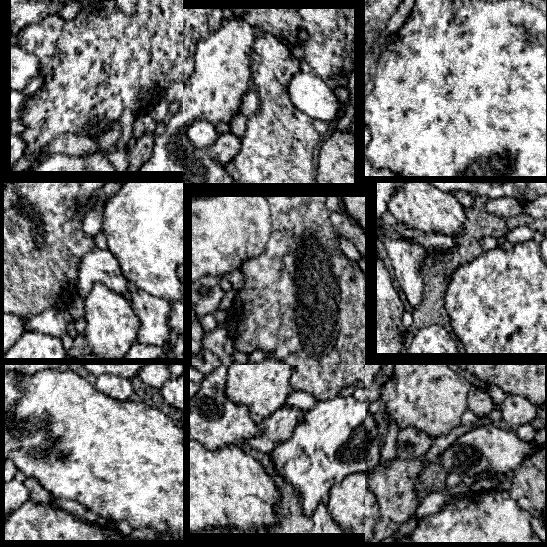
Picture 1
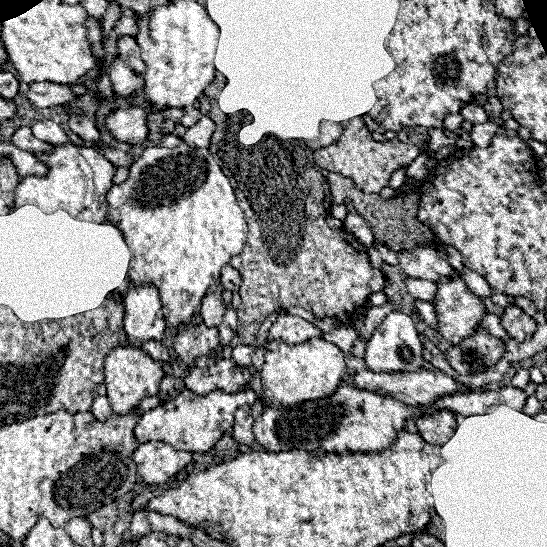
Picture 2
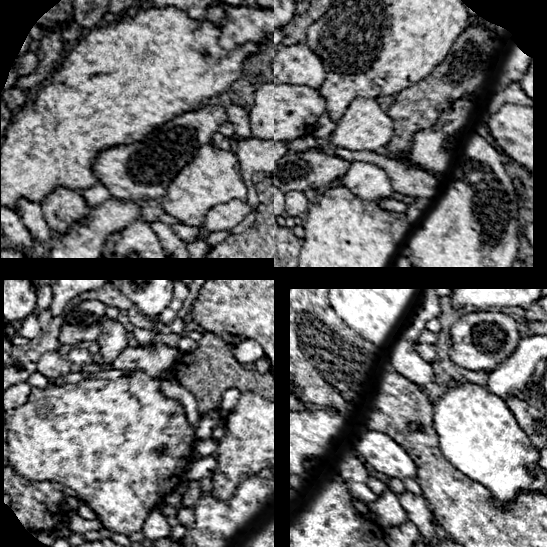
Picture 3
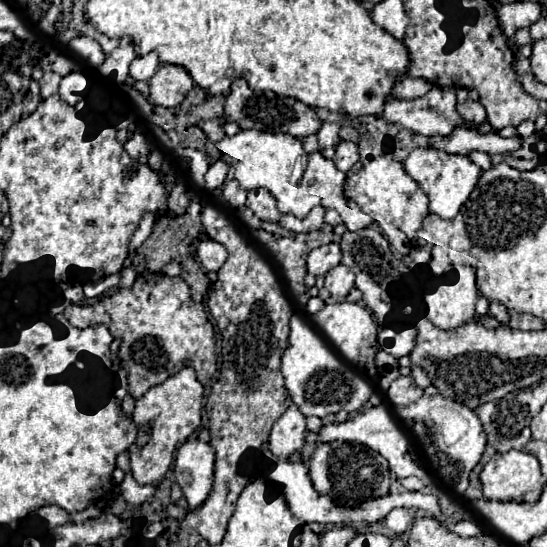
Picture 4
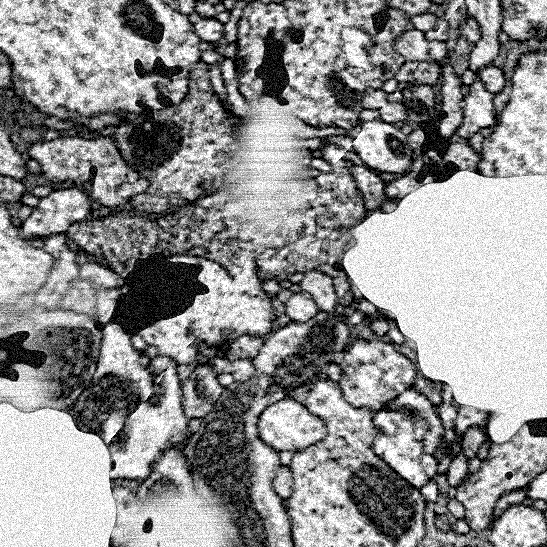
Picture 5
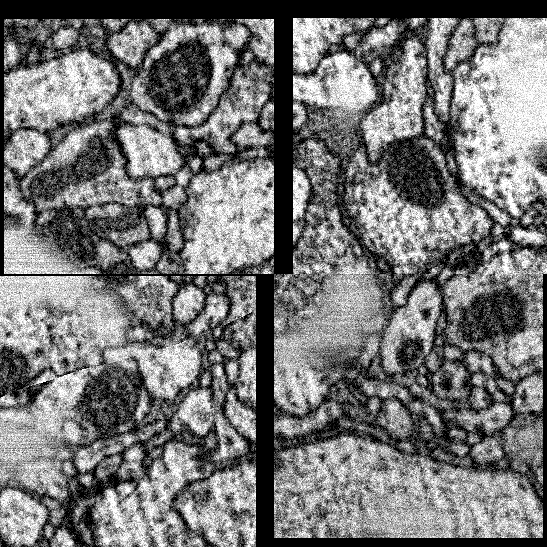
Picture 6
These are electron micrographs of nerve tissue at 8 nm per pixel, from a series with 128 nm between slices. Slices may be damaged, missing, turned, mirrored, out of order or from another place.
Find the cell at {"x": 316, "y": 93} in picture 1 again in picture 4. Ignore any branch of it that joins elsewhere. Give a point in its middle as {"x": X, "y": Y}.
{"x": 193, "y": 466}

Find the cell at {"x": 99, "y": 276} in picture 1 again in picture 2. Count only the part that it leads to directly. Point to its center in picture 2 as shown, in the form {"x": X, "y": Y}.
{"x": 143, "y": 316}

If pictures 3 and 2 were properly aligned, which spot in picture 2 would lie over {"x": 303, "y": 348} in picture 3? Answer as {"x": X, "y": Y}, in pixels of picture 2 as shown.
{"x": 300, "y": 218}

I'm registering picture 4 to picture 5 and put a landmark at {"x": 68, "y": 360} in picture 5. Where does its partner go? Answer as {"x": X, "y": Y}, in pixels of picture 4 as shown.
{"x": 357, "y": 476}

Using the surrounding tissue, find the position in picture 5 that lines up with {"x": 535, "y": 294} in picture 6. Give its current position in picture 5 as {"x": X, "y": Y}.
{"x": 310, "y": 34}

